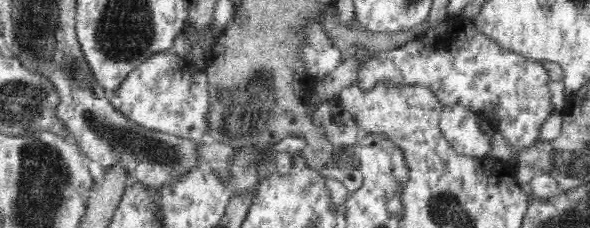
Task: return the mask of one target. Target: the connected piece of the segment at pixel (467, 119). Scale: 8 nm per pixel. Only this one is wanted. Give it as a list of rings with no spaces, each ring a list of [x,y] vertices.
[[[460,105],[445,106],[439,123],[442,134],[459,154],[484,159],[489,151],[488,137],[478,128],[479,115]]]

